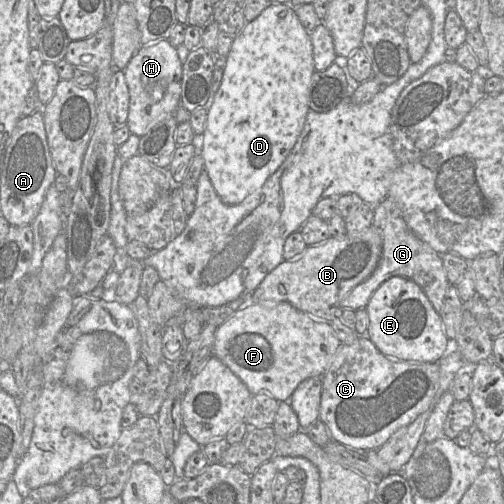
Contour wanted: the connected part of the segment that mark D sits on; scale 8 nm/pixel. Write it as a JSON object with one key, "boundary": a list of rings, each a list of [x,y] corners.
{"boundary":[[[290,3],[270,4],[257,18],[246,22],[239,35],[233,39],[230,51],[226,58],[220,87],[208,110],[204,133],[202,136],[197,136],[200,137],[200,155],[204,160],[204,170],[207,172],[217,195],[223,203],[227,205],[237,205],[243,202],[247,196],[261,188],[285,161],[298,141],[306,123],[306,117],[310,110],[309,87],[315,70],[313,45],[310,33],[305,30],[295,12],[295,9]]]}

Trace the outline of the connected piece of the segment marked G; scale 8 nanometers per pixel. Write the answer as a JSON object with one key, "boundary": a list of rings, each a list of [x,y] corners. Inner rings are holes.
{"boundary":[[[386,197],[374,207],[372,225],[379,229],[382,235],[381,258],[371,275],[355,286],[344,298],[342,309],[357,311],[361,308],[366,308],[371,296],[384,281],[393,276],[401,276],[418,284],[425,292],[434,309],[438,313],[441,312],[444,298],[450,285],[443,266],[442,256],[408,227],[398,204],[393,198]]]}

